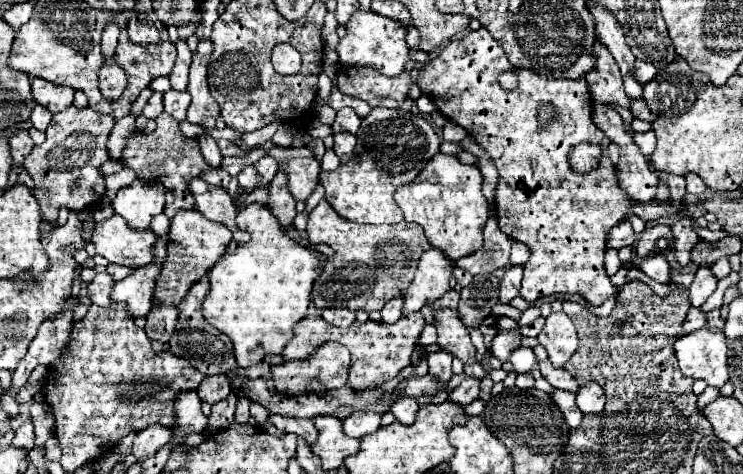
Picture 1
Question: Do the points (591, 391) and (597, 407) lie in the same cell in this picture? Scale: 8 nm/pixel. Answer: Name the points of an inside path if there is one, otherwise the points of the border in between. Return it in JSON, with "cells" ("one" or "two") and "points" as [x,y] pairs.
{"cells":"one","points":[[590,399]]}

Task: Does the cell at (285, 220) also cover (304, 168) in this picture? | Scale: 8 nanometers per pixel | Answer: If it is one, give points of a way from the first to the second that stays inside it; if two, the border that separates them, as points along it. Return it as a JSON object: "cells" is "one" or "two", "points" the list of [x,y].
{"cells":"two","points":[[284,173],[287,176],[286,188],[289,188],[290,194],[292,194],[296,201]]}

